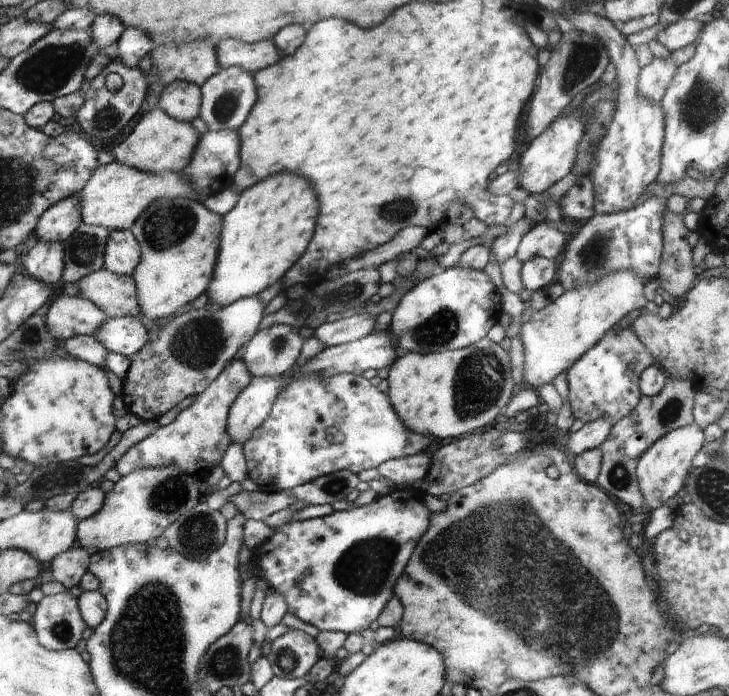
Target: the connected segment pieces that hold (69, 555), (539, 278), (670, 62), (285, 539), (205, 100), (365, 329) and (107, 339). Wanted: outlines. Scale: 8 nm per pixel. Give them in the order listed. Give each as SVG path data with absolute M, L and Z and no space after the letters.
M80 546L70 547L68 552L59 554L48 567L56 581L67 589L79 586L89 570L91 556Z
M534 257L522 263L521 279L526 294L548 287L556 281L556 276L557 269L553 259Z
M670 56L666 60L654 57L648 65L641 68L637 80L639 93L660 103L675 78L678 67L676 60Z
M394 487L394 490L378 496L367 505L280 525L253 554L258 558L258 566L264 571L269 584L274 582L274 588L284 597L287 612L320 631L340 631L347 635L359 633L377 620L395 594L394 585L404 572L414 546L428 530L430 513L421 495L413 488Z
M240 67L220 68L201 86L199 117L206 122L210 131L237 131L248 118L256 99L257 90L253 75Z
M348 313L327 320L315 329L314 336L326 344L326 347L351 343L370 334L374 328L376 316L372 314Z
M124 315L106 318L94 336L108 352L111 350L113 353L131 358L146 344L151 334L143 325L141 317Z

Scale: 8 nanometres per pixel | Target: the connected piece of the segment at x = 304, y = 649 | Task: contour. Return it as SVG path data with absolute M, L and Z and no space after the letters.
M288 629L271 643L271 651L267 655L274 677L283 679L302 679L309 670L322 658L317 640L299 629Z

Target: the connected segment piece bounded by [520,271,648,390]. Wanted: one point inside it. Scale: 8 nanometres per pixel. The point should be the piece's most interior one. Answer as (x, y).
(556, 336)

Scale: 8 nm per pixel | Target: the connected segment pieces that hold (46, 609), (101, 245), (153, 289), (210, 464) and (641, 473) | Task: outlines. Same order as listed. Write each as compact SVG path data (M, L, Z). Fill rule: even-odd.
M67 591L45 595L36 605L36 614L30 622L39 643L55 651L77 648L87 627L80 614L77 598Z
M80 223L72 236L63 243L63 282L78 282L88 273L100 270L105 257L109 230L96 225Z
M186 197L154 202L140 213L131 231L141 250L139 265L132 276L141 315L152 322L168 318L180 306L188 306L207 292L219 255L222 220L223 216L210 212L200 200Z
M243 360L230 362L214 382L197 394L195 402L186 410L181 410L174 422L160 426L154 434L132 446L116 462L115 468L120 476L126 476L138 469L176 465L184 472L205 480L228 448L225 428L230 407L251 380L252 376Z
M695 422L680 427L661 436L638 458L637 477L645 503L655 509L677 494L685 486L688 473L692 468L692 458L704 446L704 433Z

